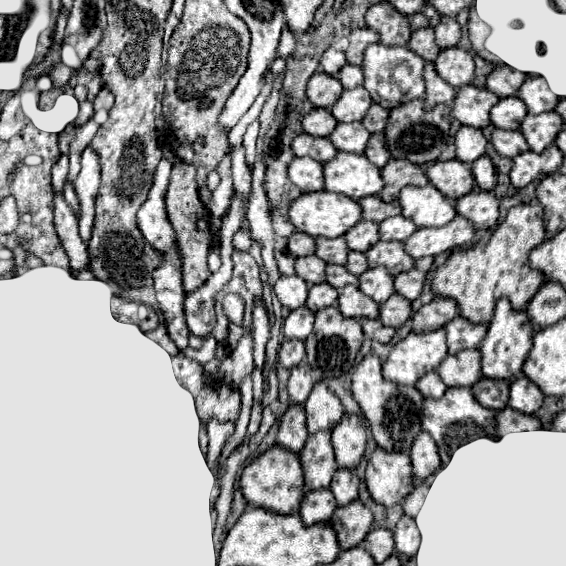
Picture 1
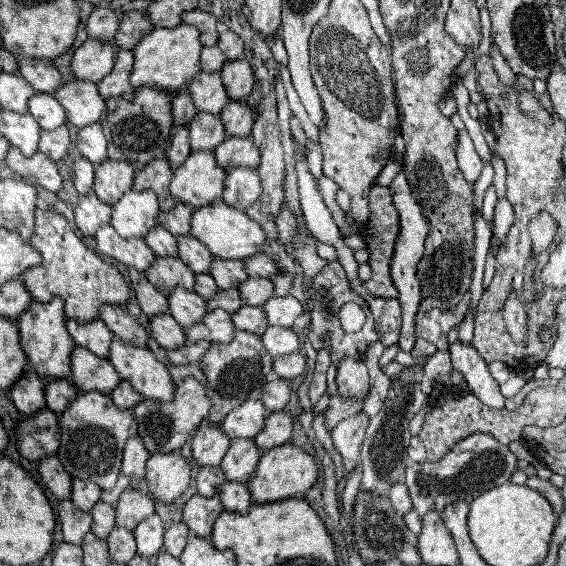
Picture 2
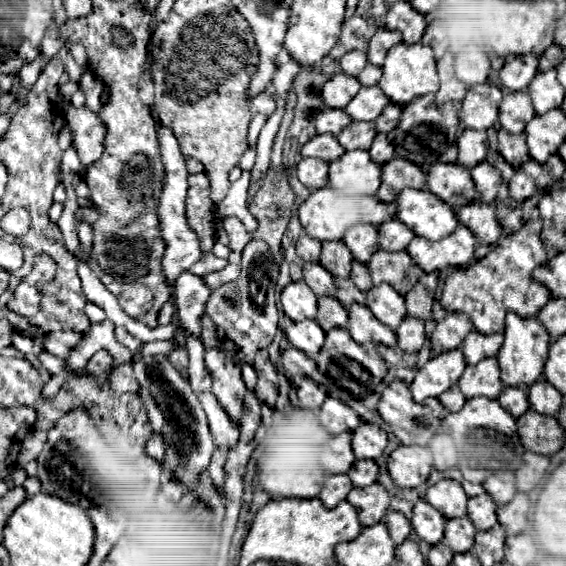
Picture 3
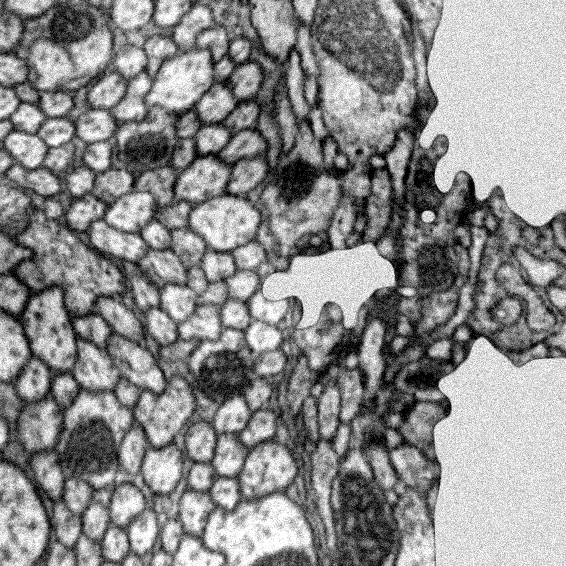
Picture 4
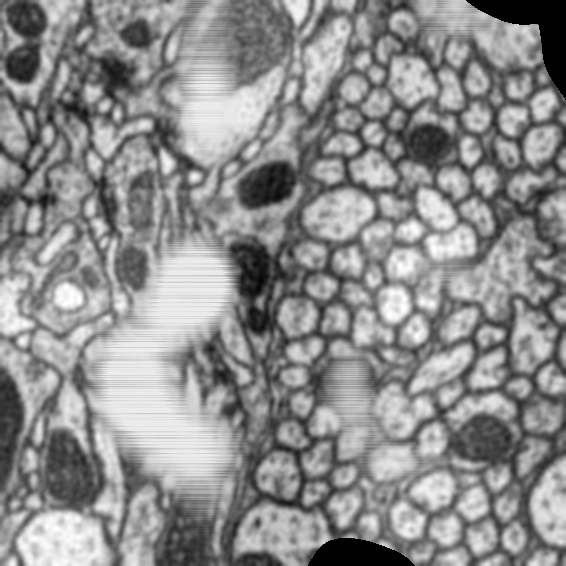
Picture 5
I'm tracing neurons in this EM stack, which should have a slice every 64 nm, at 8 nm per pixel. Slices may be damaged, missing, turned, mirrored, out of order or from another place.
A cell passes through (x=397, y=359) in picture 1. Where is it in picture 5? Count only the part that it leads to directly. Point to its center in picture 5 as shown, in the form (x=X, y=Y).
(x=445, y=366)

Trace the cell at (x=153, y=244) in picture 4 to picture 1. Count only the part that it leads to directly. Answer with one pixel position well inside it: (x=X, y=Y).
(x=394, y=229)

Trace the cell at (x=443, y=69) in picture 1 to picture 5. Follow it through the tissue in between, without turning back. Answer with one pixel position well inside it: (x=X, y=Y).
(x=475, y=81)

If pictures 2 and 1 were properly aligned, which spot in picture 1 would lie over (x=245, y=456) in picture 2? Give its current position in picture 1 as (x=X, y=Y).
(x=316, y=458)

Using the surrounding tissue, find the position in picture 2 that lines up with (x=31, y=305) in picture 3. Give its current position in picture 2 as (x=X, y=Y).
(x=522, y=338)

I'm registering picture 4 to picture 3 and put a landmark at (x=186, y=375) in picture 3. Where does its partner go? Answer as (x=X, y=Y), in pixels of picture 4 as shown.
(x=374, y=381)

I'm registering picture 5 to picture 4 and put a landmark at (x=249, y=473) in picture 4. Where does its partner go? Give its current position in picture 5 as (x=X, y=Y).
(x=291, y=477)

